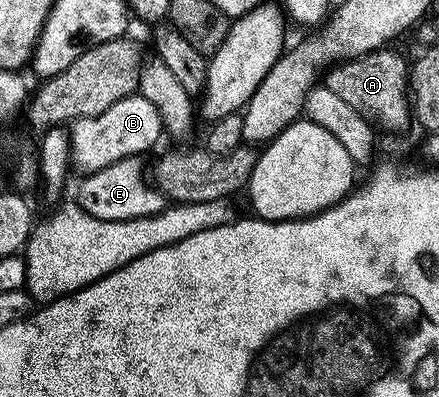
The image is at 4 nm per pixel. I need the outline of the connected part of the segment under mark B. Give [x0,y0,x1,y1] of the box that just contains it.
[70,93,166,176]

